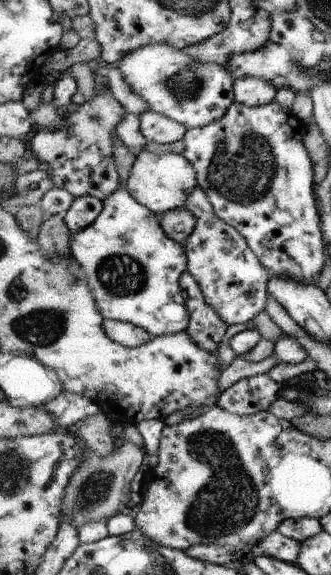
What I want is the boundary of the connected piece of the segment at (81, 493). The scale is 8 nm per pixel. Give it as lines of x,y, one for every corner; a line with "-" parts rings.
128,441
109,458
103,460
97,459
93,453
90,453
68,485
62,504
61,520
70,520
78,530
82,530
86,528
88,522
94,520
110,522
112,518
116,518
116,514
122,514
121,511
126,504
133,500
131,487
136,476
143,472
145,458
145,450
132,441

